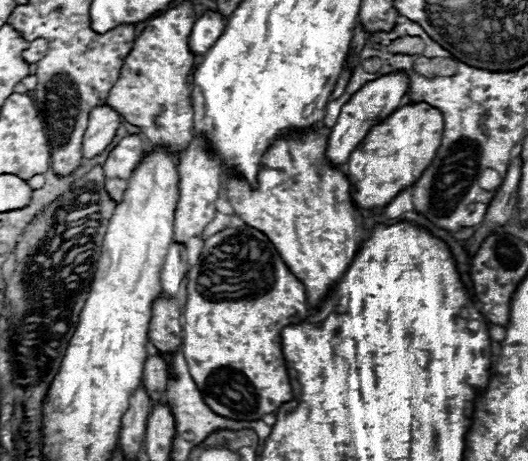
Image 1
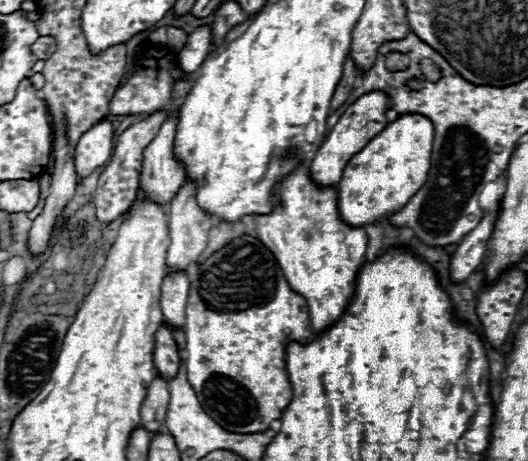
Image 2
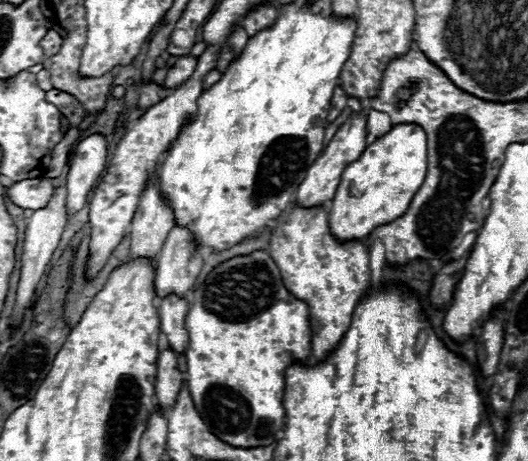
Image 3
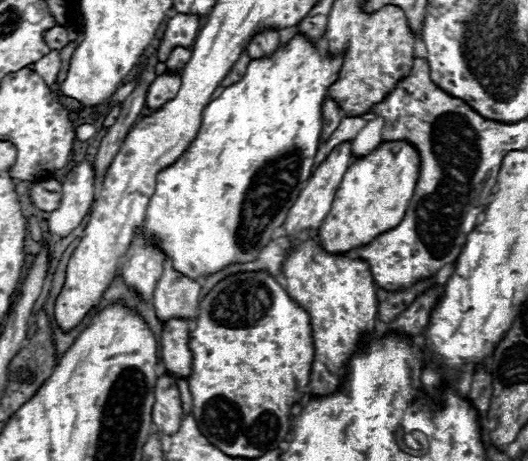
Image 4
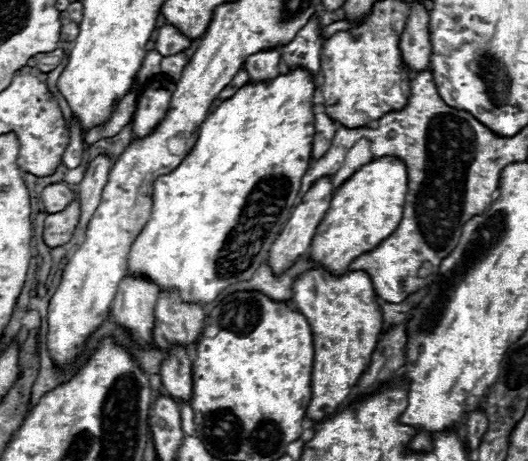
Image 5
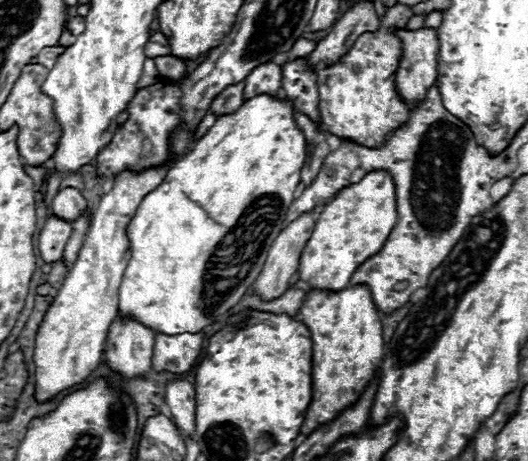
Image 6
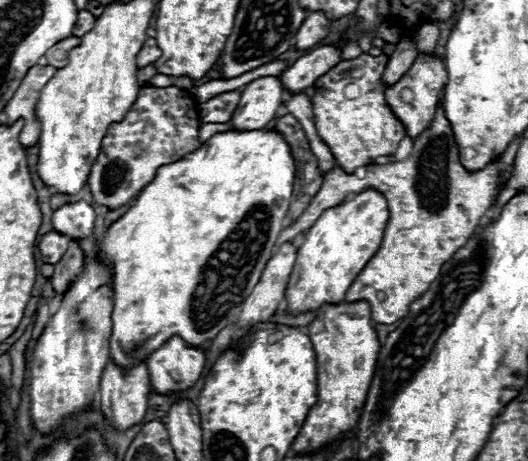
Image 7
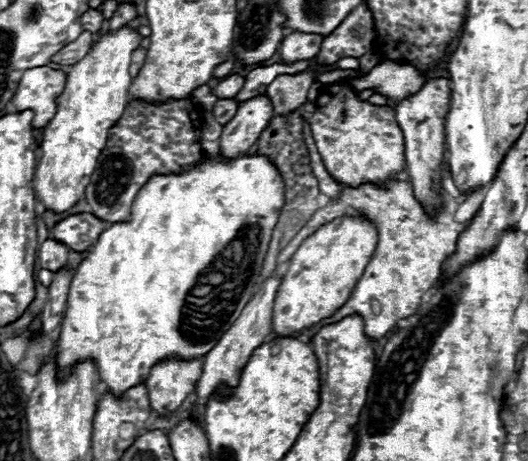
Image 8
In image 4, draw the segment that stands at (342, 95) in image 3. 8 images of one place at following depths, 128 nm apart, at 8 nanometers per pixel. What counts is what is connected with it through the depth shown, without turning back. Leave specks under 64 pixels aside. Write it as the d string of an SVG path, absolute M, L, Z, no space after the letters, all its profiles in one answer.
M326 98L324 100L324 106L322 106L322 120L324 120L322 138L324 140L328 140L330 138L330 132L334 132L334 128L338 128L340 118L342 118L342 110L340 110L338 102L332 100L332 98Z

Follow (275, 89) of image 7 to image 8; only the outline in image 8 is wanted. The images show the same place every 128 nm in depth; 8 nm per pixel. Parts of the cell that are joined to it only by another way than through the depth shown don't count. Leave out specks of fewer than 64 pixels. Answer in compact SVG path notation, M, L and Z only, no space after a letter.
M258 94L242 102L236 116L222 130L220 152L226 152L226 156L238 156L238 152L246 152L246 148L252 148L270 124L272 116L274 106L266 94Z

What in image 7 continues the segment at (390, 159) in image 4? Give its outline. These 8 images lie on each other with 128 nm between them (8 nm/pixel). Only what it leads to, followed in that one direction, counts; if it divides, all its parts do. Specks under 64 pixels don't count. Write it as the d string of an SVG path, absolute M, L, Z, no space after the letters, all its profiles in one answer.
M366 188L360 194L340 202L338 206L324 210L314 226L306 232L304 242L298 248L298 256L286 286L288 310L298 314L304 310L316 310L324 302L342 302L358 272L378 252L388 218L388 202L384 194L374 188Z

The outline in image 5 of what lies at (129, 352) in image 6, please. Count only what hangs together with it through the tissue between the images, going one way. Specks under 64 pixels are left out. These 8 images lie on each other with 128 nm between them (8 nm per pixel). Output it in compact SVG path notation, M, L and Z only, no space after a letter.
M126 274L118 284L110 316L130 330L130 336L138 346L152 336L156 298L158 286L144 276Z

